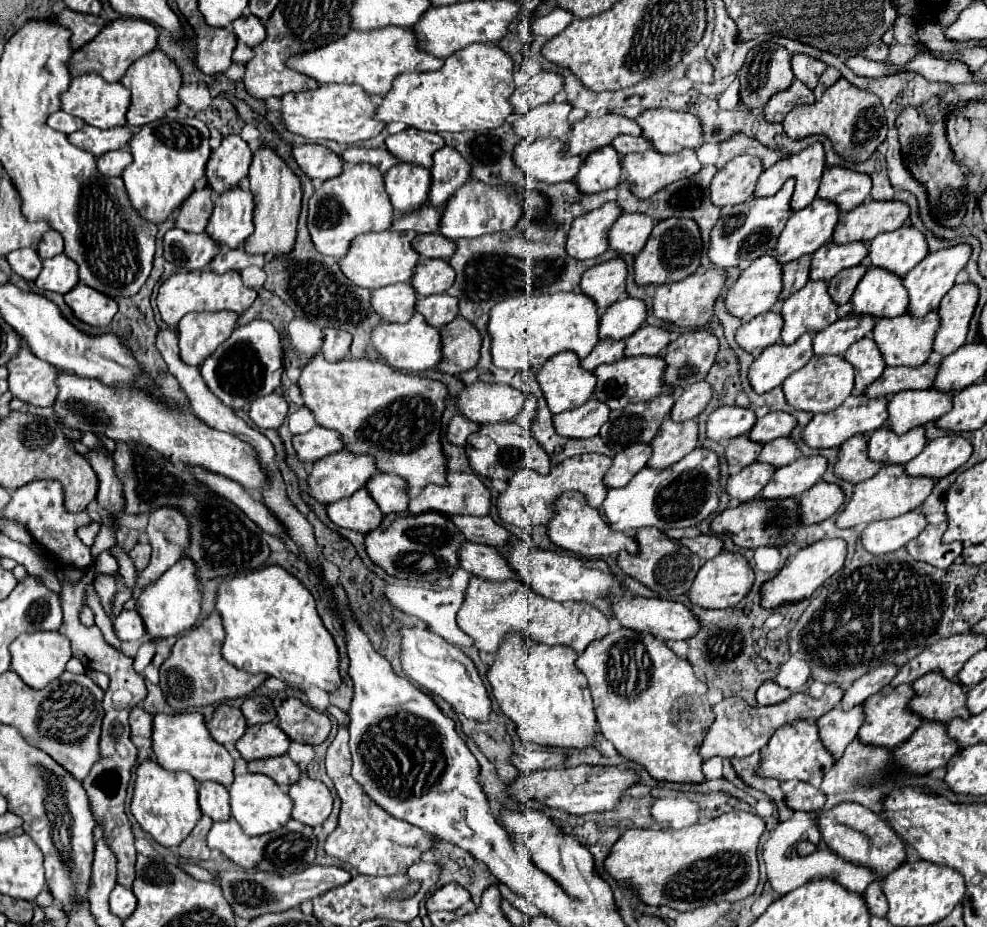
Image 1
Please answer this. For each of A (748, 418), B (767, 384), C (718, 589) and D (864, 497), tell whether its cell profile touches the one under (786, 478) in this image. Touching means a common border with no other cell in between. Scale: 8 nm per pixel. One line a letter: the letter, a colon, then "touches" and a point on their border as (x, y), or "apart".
A: apart
B: apart
C: apart
D: apart

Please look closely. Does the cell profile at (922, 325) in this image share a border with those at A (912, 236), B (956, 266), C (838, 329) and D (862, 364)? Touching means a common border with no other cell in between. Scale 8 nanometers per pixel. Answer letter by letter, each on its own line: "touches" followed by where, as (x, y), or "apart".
A: apart
B: touches (921, 315)
C: touches (873, 327)
D: touches (879, 350)

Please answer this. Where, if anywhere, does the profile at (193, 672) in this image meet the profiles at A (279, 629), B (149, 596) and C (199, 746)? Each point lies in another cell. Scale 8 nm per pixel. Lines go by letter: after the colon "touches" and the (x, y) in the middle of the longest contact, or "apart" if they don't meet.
A: touches (224, 656)
B: touches (184, 632)
C: touches (188, 711)

